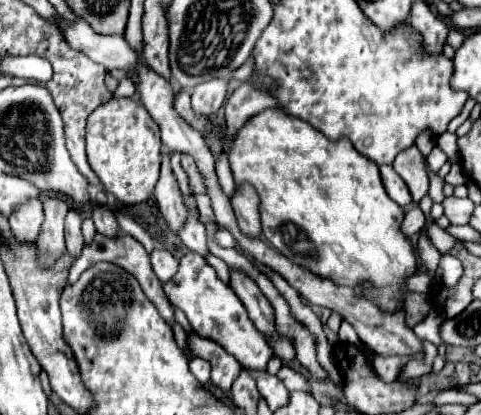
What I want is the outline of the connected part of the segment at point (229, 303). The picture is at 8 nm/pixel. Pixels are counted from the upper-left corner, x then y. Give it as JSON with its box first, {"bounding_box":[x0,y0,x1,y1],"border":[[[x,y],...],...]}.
{"bounding_box":[163,252,273,370],"border":[[[193,252],[185,254],[179,260],[177,274],[163,284],[163,290],[169,296],[169,302],[185,312],[189,324],[201,338],[209,338],[221,344],[229,354],[233,354],[241,362],[241,366],[249,366],[253,370],[265,370],[267,360],[273,356],[269,344],[265,342],[265,338],[261,338],[261,334],[249,320],[247,310],[237,298],[237,294],[217,278],[215,270],[205,262],[205,258]]]}

